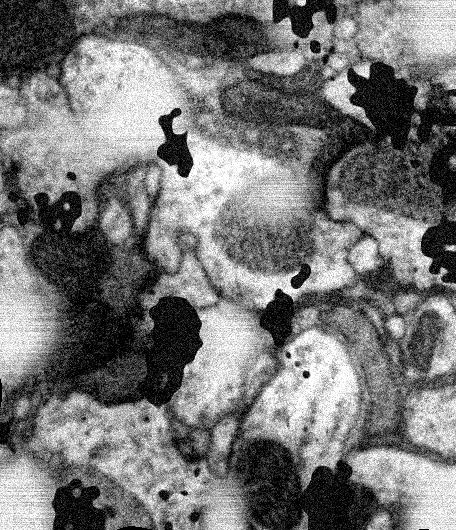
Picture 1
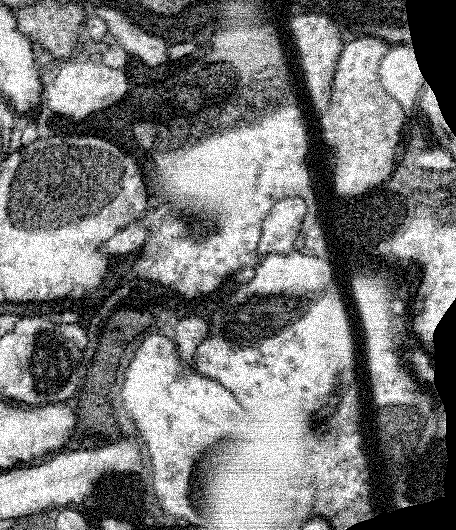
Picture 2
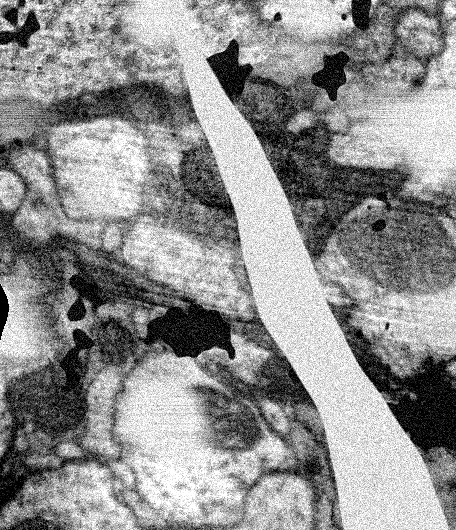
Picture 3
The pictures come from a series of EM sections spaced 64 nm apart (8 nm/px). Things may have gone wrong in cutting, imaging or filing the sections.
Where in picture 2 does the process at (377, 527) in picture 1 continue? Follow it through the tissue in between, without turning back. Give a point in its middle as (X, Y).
(112, 529)

